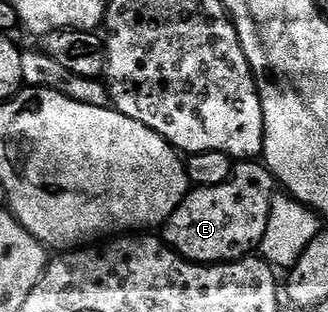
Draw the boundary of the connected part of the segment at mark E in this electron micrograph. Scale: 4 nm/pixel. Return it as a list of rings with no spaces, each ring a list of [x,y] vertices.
[[[241,162],[236,165],[233,169],[232,176],[229,177],[227,182],[223,182],[219,186],[211,186],[210,188],[199,188],[194,187],[192,191],[190,191],[189,195],[186,196],[185,200],[182,204],[177,207],[174,212],[172,212],[169,216],[169,219],[165,221],[163,225],[163,239],[169,247],[173,248],[177,253],[180,254],[184,260],[193,260],[197,264],[223,264],[226,262],[232,262],[234,260],[239,260],[250,255],[249,252],[258,247],[261,243],[261,239],[263,238],[263,234],[267,230],[267,218],[269,217],[269,211],[271,210],[271,206],[273,205],[273,197],[275,195],[275,181],[273,178],[272,172],[269,171],[268,168],[265,167],[264,163],[261,162]]]

